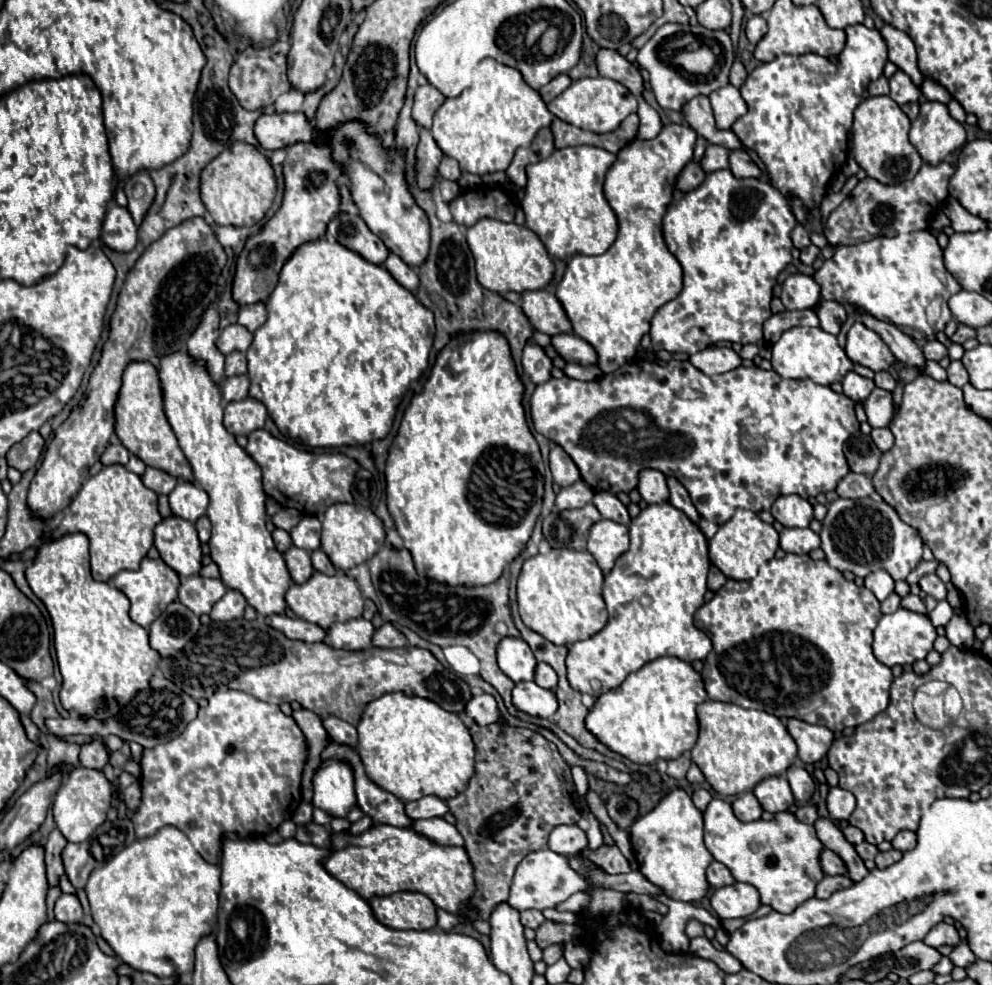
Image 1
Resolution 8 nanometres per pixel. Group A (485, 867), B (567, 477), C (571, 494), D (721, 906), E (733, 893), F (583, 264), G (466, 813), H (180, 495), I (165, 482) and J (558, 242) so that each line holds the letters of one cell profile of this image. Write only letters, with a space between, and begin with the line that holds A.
A G
B
C
D E
F
H
I
J

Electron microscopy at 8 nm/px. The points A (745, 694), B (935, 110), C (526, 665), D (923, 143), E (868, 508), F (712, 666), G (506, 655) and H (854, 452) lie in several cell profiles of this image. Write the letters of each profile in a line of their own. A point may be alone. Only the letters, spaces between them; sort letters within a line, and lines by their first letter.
A F
B D
C G
E
H

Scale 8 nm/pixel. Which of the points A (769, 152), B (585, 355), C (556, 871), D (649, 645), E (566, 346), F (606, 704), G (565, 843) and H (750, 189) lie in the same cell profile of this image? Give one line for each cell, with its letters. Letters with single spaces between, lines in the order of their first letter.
A
B E
C
D
F
G
H

